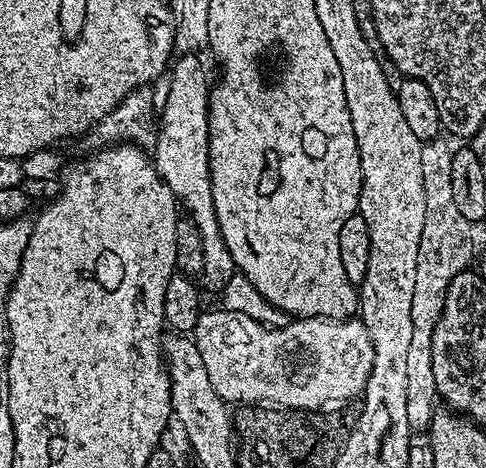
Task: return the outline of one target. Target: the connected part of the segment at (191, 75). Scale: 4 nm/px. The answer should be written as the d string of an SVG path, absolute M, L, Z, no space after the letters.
M182 53L172 65L169 72L170 90L164 108L159 112L155 147L151 157L159 177L169 186L170 190L185 206L189 219L195 224L201 241L203 242L203 270L199 280L207 291L222 293L227 282L236 274L237 269L233 262L233 256L229 254L229 248L225 245L224 236L221 234L220 223L217 222L217 214L213 207L213 194L211 184L211 171L208 168L208 102L210 100L211 78L201 62L202 57L198 53Z

